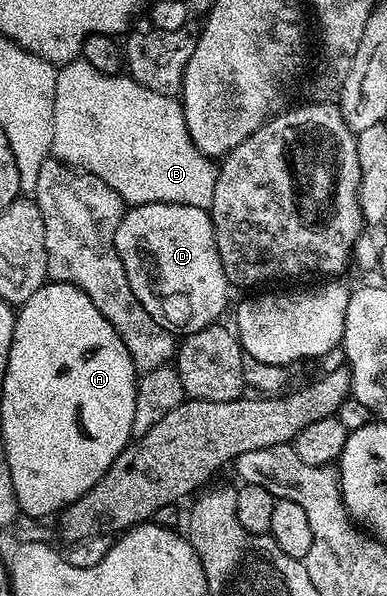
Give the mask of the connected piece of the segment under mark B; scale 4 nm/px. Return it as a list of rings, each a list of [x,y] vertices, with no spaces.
[[[76,58],[71,63],[62,65],[57,71],[57,94],[53,102],[51,154],[54,159],[62,160],[64,164],[70,164],[72,168],[92,172],[94,176],[101,178],[101,182],[105,182],[113,190],[117,190],[117,194],[123,199],[124,205],[127,206],[165,202],[166,204],[184,204],[185,206],[210,209],[213,202],[213,186],[217,186],[217,174],[219,173],[216,161],[210,156],[201,154],[201,150],[197,150],[197,146],[189,138],[185,126],[183,106],[176,97],[157,94],[157,90],[149,90],[145,86],[141,86],[127,74],[117,76],[101,74],[101,70],[93,70],[93,66],[89,66],[81,58]]]

